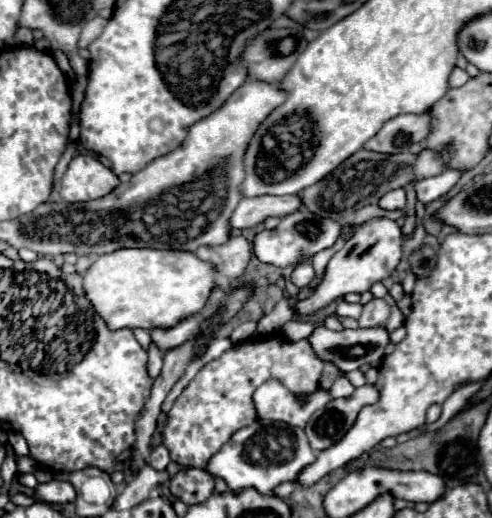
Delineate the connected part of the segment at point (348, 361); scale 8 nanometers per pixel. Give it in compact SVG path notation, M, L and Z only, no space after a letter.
M318 327L314 329L312 337L310 337L310 345L314 347L314 351L318 353L318 357L322 361L330 361L336 367L340 367L344 373L346 371L354 371L360 365L368 363L372 367L378 367L382 357L386 355L386 345L390 343L390 333L386 331L386 327L366 327L366 329L354 329L354 331L330 331L326 327Z

